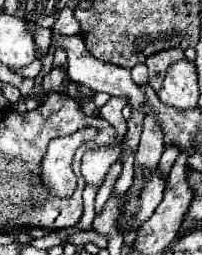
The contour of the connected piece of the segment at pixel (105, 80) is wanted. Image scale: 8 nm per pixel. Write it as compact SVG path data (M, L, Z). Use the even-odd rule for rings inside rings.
M80 35L54 37L54 45L56 45L56 47L62 47L62 49L66 51L66 55L68 55L66 67L68 67L68 77L70 77L72 81L78 81L78 83L86 85L86 87L90 87L92 91L104 91L104 93L108 93L108 95L124 97L124 99L130 101L130 105L132 105L134 111L132 111L132 121L128 121L126 145L130 147L130 151L134 151L134 149L138 147L138 139L140 139L140 133L142 133L142 121L144 121L144 117L146 117L146 113L142 111L142 105L146 103L146 95L144 95L144 91L130 79L130 71L124 69L124 67L118 67L118 65L104 63L104 61L96 59L94 55L90 55L90 53L86 51L84 41L82 41Z

